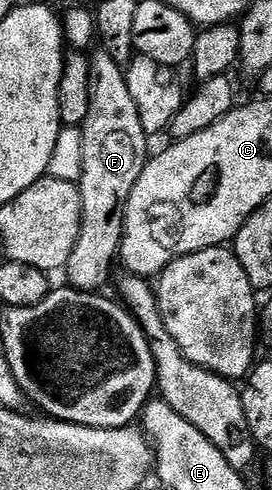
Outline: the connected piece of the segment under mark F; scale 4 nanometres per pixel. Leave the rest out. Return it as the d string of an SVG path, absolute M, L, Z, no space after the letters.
M98 48L97 54L92 54L89 70L93 80L91 93L91 111L87 115L83 132L85 147L83 151L83 175L79 182L81 190L81 235L71 251L71 259L67 266L68 284L82 293L95 293L104 290L109 281L109 272L113 269L113 261L118 260L121 252L121 240L125 238L125 204L131 199L131 191L145 169L145 163L151 156L149 150L150 138L143 131L143 123L139 119L139 107L135 107L135 99L131 99L131 87L127 87L125 69L122 62L116 61L109 50Z

